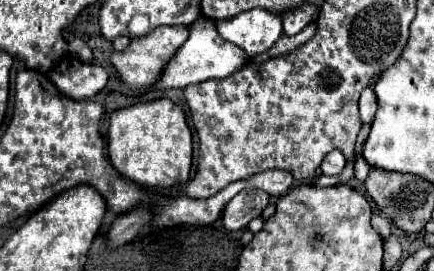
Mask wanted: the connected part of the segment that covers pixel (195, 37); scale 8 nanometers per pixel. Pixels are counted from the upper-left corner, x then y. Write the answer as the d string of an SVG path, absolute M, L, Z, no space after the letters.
M199 17L199 19L195 19L191 23L187 41L169 59L169 63L165 65L165 71L161 73L159 81L155 81L153 87L149 87L149 89L151 91L183 89L183 87L187 87L191 83L203 83L203 81L209 81L209 79L223 79L227 75L239 71L239 67L243 67L245 61L247 61L247 53L243 49L235 47L233 43L227 43L225 39L221 39L221 35L217 33L215 21Z

